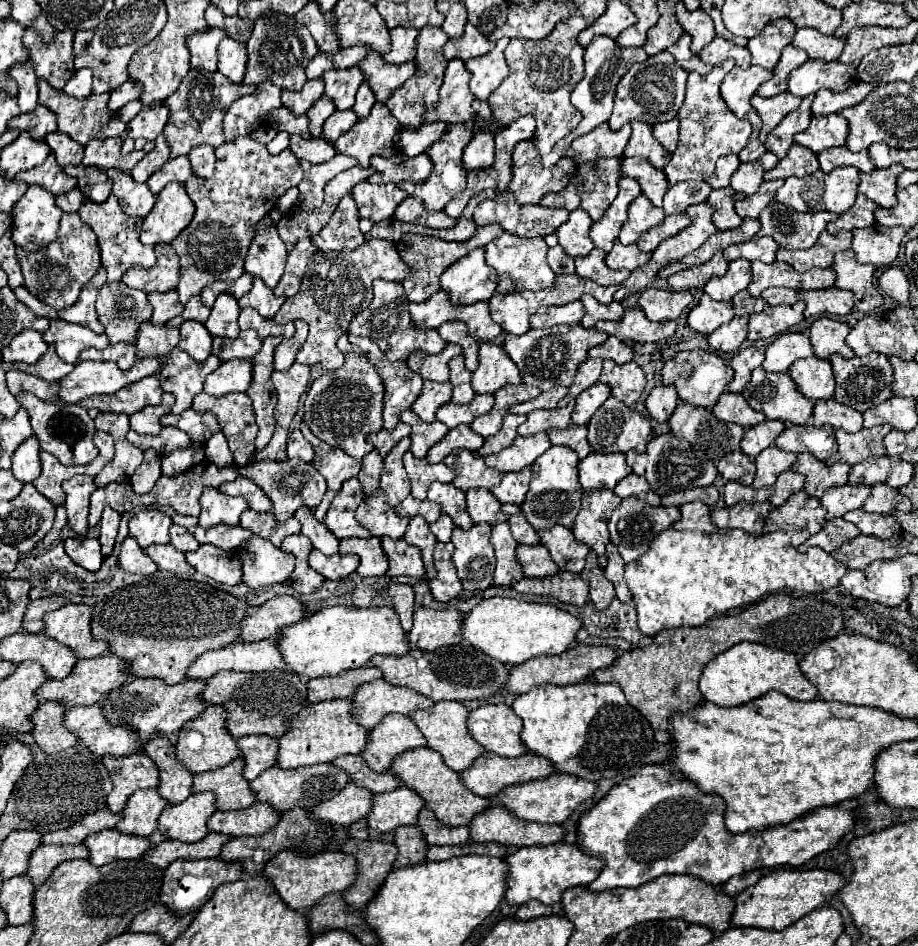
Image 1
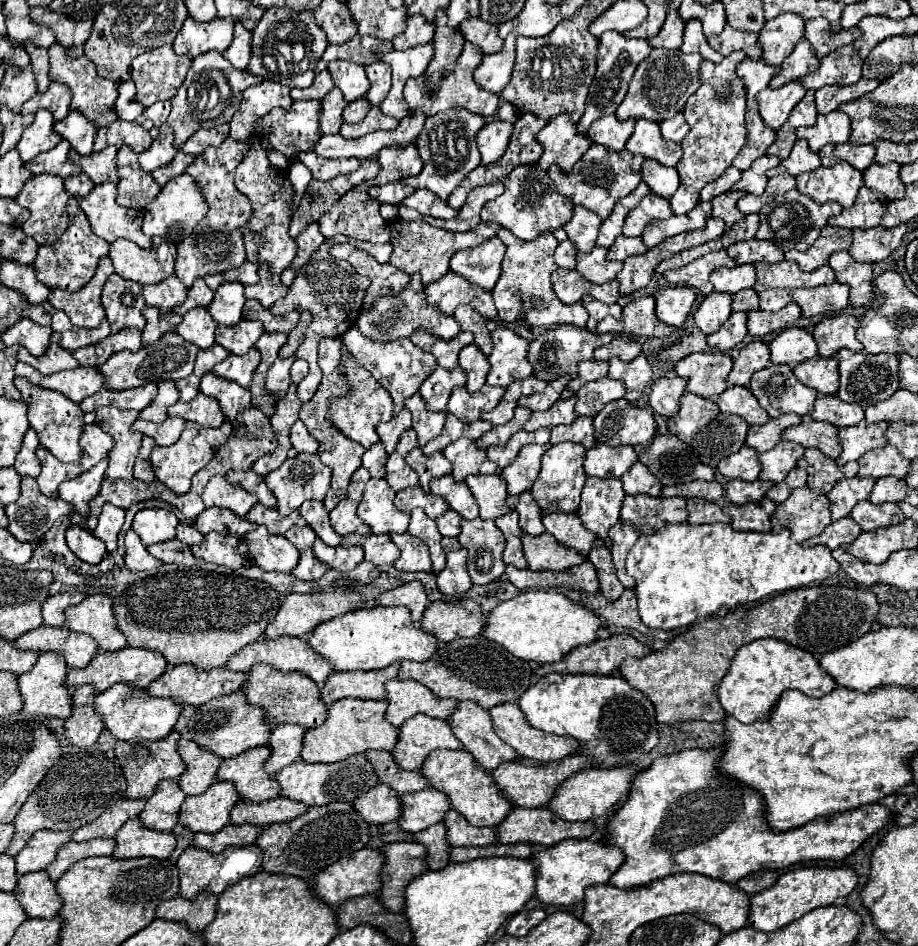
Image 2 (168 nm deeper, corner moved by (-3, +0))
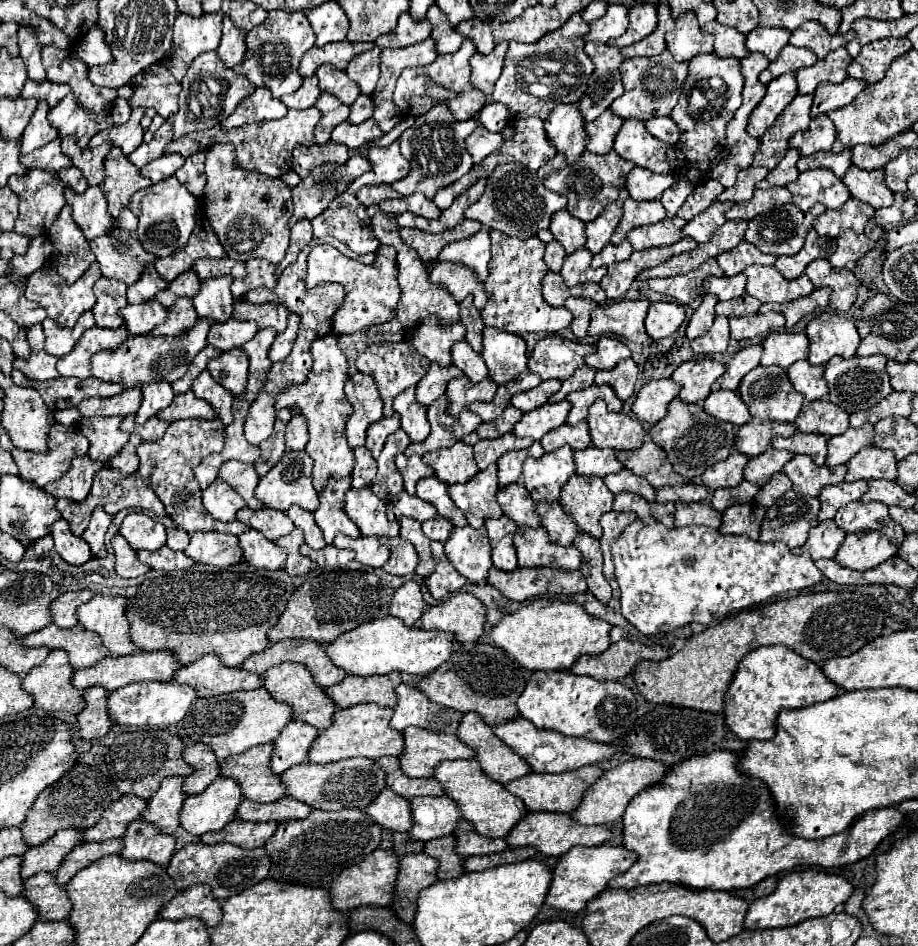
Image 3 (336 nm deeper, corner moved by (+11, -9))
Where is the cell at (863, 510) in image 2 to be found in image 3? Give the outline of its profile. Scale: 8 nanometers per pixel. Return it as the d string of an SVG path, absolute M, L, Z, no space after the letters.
M851 501L835 513L835 523L845 533L855 533L855 531L863 531L863 529L877 529L889 521L891 521L891 517L889 517L887 505L875 503L875 501L871 501L871 503Z

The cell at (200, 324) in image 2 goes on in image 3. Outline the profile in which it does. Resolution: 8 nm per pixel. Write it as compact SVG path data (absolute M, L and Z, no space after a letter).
M181 297L177 299L169 309L167 309L167 319L149 331L151 337L161 337L161 335L179 335L181 331L187 331L197 319L197 311L191 303L191 299Z

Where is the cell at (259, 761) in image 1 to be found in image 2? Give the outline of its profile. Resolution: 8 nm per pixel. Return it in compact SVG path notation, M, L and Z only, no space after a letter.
M279 724L271 730L271 738L267 744L271 748L271 754L265 762L267 774L273 776L275 772L285 768L287 764L293 764L299 758L305 730L307 728L295 724Z

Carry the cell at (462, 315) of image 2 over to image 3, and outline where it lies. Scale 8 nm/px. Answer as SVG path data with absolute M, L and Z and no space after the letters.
M471 295L461 301L461 321L463 321L465 327L467 327L465 341L471 345L473 351L481 353L481 351L483 351L481 331L483 331L485 323L483 323L483 319L481 319L481 311L473 307L473 297L471 297Z

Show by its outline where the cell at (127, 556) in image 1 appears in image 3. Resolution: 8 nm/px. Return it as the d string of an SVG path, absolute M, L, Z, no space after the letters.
M115 535L111 539L111 543L113 543L113 549L115 549L115 557L117 557L117 561L115 561L117 575L129 579L129 577L145 575L149 571L149 567L137 559L137 553L129 547L129 543L125 541L125 537Z

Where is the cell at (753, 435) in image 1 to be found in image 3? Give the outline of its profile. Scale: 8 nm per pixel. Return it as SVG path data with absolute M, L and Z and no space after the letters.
M749 421L739 427L739 433L735 437L735 447L739 453L745 453L749 457L761 455L773 435L791 437L797 431L795 423L777 423L777 421Z

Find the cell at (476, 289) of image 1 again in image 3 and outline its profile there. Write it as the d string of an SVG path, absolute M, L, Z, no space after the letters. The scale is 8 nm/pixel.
M481 229L477 235L461 241L449 243L441 255L439 261L451 261L451 263L465 263L475 269L477 277L481 281L489 275L489 261L491 261L491 241L489 241L489 229Z

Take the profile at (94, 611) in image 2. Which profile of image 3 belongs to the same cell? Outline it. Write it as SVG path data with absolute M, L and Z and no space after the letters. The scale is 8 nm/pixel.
M95 595L95 599L77 609L79 625L83 629L97 631L113 657L137 651L131 641L131 625L125 617L125 609L127 597L121 595Z

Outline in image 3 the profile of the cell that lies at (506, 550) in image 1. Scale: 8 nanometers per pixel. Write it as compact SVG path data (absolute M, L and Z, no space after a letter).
M501 515L499 519L487 519L485 529L493 547L493 565L501 571L513 571L517 567L517 553L513 547L517 525L507 515Z

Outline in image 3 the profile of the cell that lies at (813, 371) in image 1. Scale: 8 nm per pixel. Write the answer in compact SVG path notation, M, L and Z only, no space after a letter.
M797 361L787 369L789 381L807 401L827 397L827 381L823 379L823 365L811 365L809 361Z

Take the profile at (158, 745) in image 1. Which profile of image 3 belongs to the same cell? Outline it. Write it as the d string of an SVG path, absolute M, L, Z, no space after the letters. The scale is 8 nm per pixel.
M197 743L197 745L187 747L183 751L183 757L195 769L193 775L185 777L185 793L187 795L197 795L197 793L205 791L207 785L211 785L215 781L215 777L221 773L219 761L217 761L213 749L207 747L205 743Z

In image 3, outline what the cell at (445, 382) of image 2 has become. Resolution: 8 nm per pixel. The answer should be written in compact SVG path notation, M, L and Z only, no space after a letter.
M431 363L427 375L417 385L417 401L427 407L431 401L435 401L439 395L445 393L447 383L451 379L461 377L461 375L463 375L463 371L459 367L455 367L455 365L441 367L437 363Z

